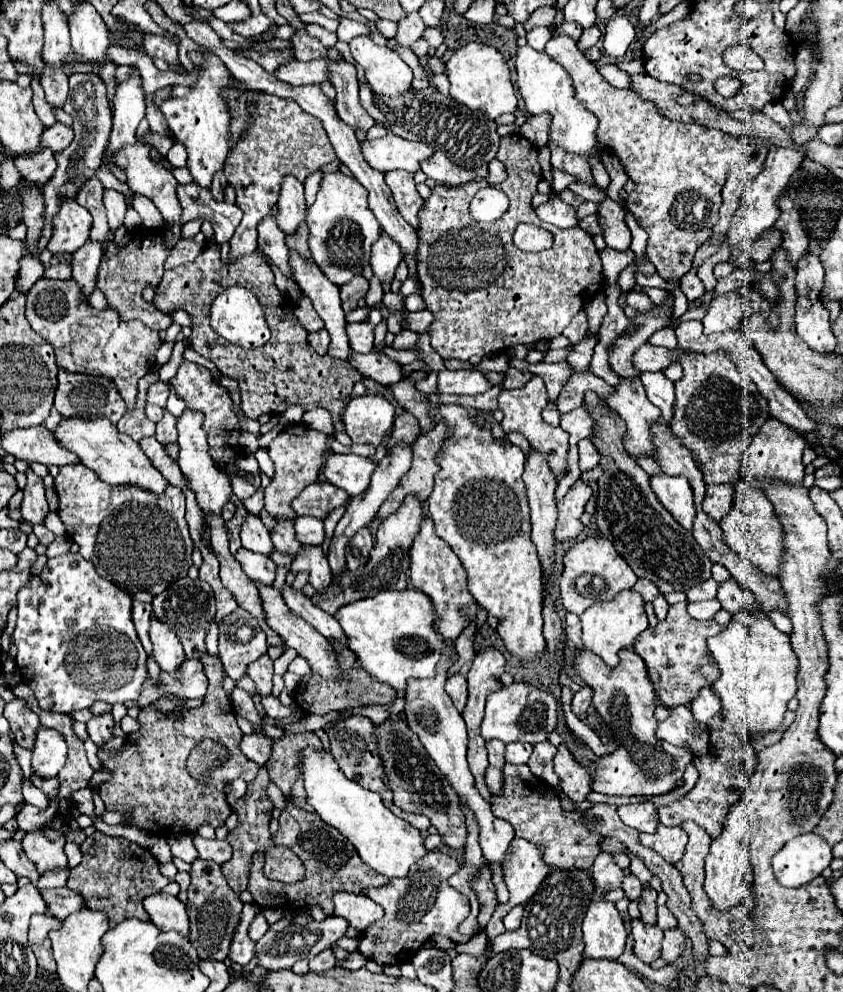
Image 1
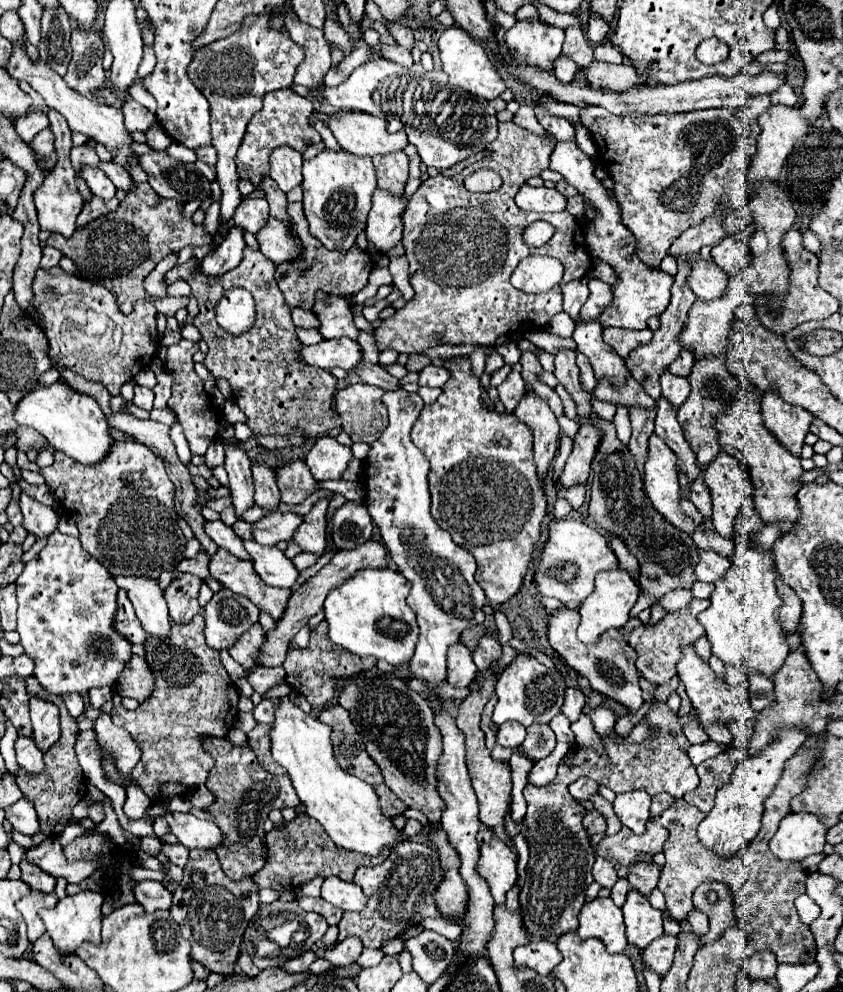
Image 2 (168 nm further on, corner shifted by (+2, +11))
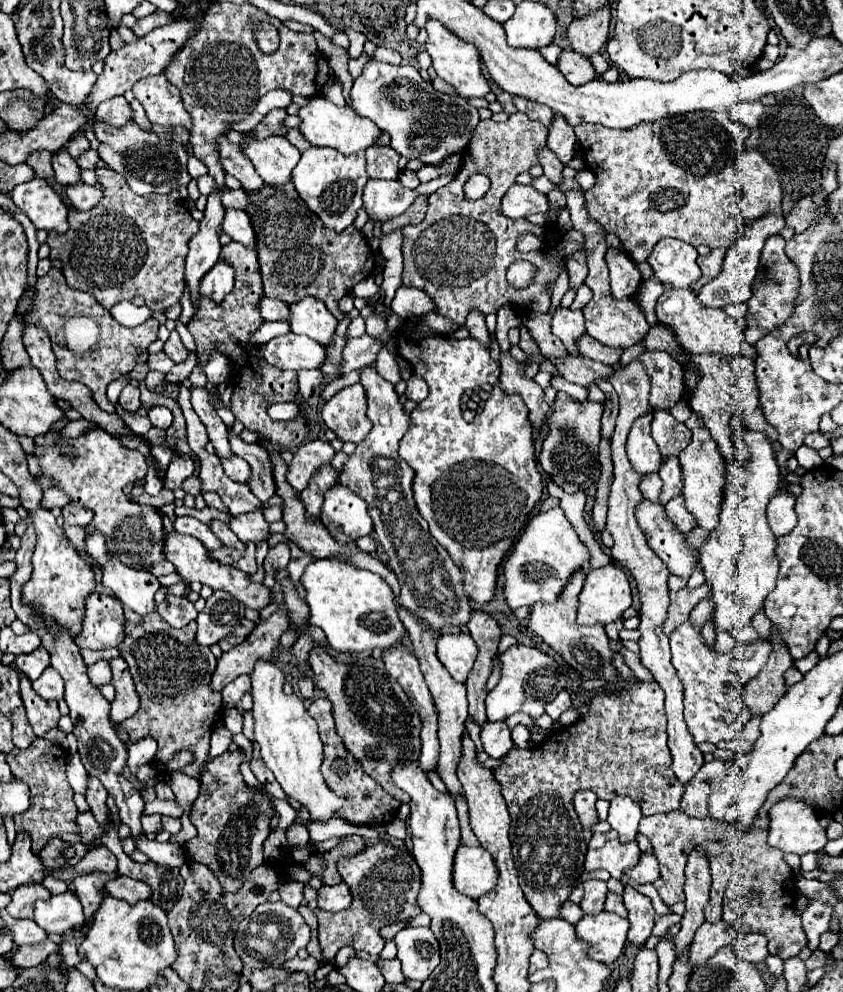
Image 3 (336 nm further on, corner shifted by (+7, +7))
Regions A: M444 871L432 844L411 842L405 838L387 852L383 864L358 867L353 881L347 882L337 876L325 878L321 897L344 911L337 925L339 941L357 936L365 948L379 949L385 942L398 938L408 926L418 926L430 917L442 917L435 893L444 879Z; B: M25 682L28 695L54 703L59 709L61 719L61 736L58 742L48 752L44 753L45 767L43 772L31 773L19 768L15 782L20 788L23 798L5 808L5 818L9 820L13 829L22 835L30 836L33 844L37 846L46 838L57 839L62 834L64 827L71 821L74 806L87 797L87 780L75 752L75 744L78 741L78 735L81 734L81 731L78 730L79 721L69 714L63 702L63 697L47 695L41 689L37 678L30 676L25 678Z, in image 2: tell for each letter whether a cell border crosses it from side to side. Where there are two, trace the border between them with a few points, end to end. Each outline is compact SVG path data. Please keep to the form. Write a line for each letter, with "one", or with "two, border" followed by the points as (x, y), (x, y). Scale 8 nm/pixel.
A: two, border (352, 881), (367, 897), (367, 903), (359, 911), (344, 911)
B: two, border (23, 798), (27, 799), (33, 806), (39, 821), (39, 832), (31, 837)

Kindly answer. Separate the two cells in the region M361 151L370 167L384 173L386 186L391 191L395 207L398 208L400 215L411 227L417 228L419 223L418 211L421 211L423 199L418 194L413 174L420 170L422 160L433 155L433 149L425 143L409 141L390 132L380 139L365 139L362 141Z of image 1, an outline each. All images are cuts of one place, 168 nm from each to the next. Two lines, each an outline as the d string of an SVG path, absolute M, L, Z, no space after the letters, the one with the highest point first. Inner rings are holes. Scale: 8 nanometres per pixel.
M392 132L377 139L365 139L361 151L370 167L381 173L404 170L414 174L421 161L433 155L433 149L421 142L406 140Z
M404 170L386 171L384 180L391 191L395 207L398 208L400 215L411 227L417 228L418 211L421 211L423 199L418 194L413 174Z

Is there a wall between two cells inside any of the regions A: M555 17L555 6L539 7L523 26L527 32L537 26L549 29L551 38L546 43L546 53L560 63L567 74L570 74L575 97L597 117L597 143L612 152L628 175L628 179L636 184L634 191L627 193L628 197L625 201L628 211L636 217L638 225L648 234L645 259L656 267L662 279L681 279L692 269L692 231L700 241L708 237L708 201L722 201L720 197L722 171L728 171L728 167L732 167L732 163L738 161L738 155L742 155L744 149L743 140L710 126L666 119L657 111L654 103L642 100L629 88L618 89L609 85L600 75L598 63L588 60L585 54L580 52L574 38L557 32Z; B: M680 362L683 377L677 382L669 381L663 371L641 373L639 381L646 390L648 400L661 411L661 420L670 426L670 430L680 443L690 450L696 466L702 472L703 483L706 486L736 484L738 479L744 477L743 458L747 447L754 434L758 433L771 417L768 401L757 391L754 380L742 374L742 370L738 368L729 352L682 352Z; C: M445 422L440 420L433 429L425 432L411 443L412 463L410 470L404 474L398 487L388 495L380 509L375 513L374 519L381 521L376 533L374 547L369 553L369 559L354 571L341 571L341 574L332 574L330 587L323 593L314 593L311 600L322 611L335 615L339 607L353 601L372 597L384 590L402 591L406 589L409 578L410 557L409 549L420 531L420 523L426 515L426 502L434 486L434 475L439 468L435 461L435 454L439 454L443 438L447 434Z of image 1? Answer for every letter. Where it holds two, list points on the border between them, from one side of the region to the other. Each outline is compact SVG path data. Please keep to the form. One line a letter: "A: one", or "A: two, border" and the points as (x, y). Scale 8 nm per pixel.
A: one
B: two, border (675, 382), (673, 416), (669, 425)
C: two, border (425, 503), (413, 496), (409, 496), (395, 511), (381, 521)

